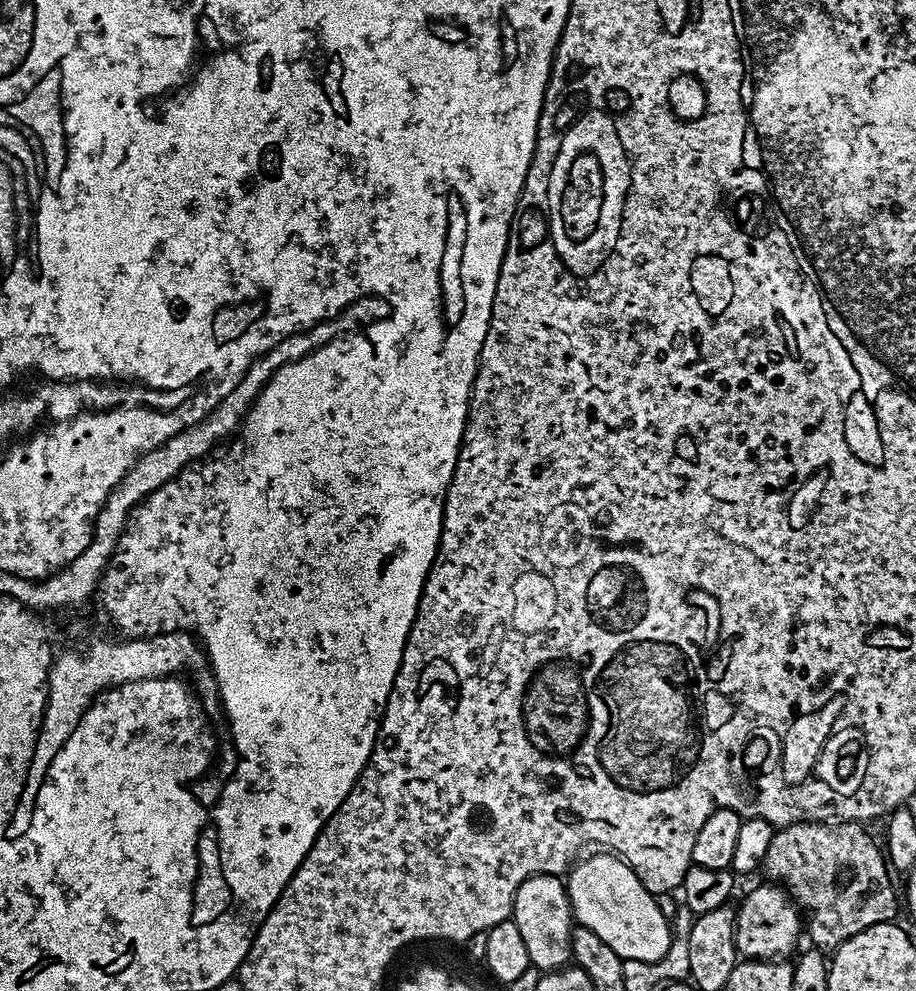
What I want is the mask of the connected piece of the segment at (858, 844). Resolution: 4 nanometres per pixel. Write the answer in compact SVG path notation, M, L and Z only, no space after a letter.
M799 820L777 827L772 833L770 850L766 850L762 868L763 871L768 871L767 879L783 885L788 895L799 905L806 917L806 936L821 950L834 950L842 942L870 926L897 919L898 888L892 885L893 873L881 845L879 848L864 828L867 827L860 822Z

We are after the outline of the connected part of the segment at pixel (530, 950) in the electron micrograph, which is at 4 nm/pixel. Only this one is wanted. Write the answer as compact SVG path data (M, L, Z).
M539 872L526 878L514 894L510 918L514 922L514 926L518 926L518 931L522 933L522 943L526 945L529 965L538 968L541 973L546 973L563 968L572 960L571 942L574 917L572 903L568 901L568 889L560 876L551 876L545 872Z

